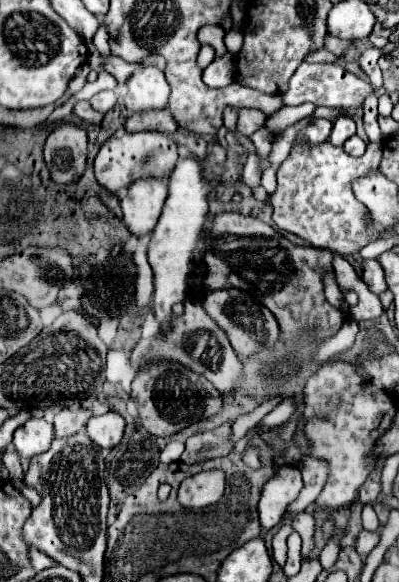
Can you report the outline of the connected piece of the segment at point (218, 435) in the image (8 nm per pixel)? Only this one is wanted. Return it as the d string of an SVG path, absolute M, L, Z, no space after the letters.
M225 423L213 431L205 431L189 437L181 461L185 465L201 465L215 457L229 455L233 451L233 443L229 441L229 435L231 435L231 423Z

